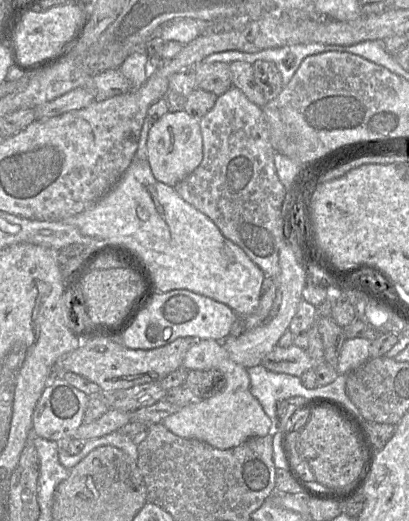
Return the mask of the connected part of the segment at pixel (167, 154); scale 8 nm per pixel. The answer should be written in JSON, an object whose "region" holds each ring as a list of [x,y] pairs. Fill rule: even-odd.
{"region":[[[182,110],[169,111],[151,123],[147,139],[147,160],[156,180],[174,187],[200,165],[203,159],[200,120]]]}

